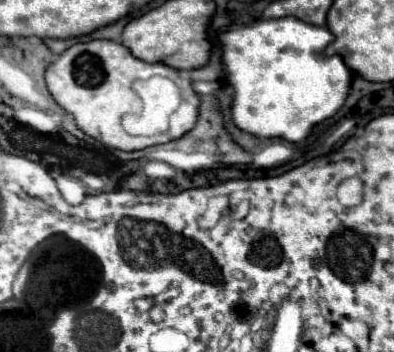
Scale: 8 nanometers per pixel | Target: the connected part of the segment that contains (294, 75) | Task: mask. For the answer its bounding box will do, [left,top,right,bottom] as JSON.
[221,17,351,143]

